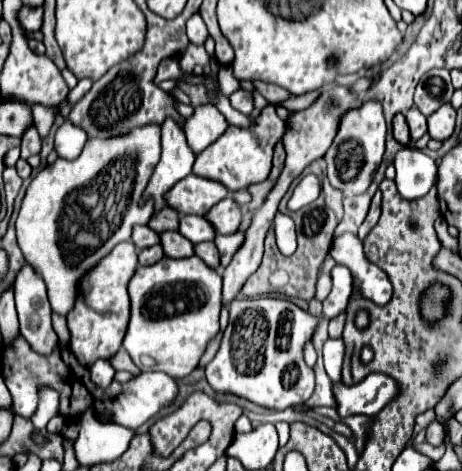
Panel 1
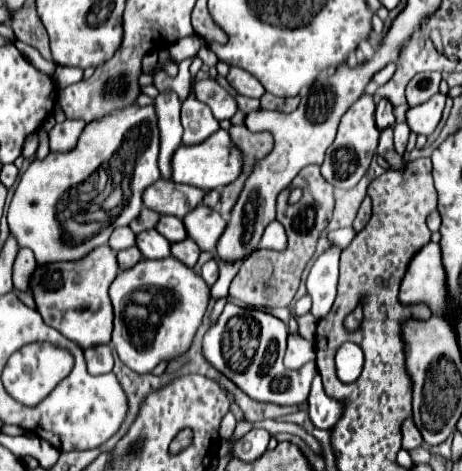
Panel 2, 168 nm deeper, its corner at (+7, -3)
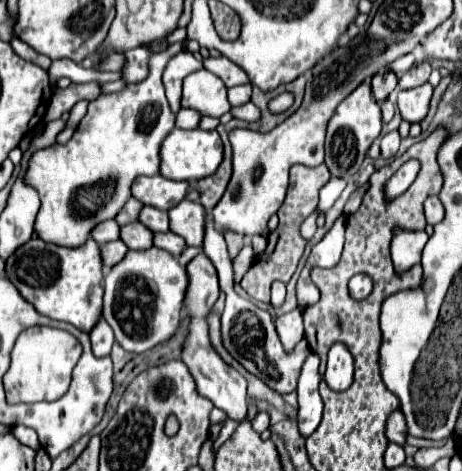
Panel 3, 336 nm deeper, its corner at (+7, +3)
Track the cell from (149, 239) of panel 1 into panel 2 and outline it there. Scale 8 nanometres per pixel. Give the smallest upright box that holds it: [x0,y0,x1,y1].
[109,227,135,251]

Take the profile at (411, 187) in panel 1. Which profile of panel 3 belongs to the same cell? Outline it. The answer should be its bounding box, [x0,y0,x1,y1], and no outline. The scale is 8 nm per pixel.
[381,93,395,123]

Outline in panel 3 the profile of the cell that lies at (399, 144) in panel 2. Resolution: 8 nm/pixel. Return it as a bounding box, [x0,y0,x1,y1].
[381,131,401,159]

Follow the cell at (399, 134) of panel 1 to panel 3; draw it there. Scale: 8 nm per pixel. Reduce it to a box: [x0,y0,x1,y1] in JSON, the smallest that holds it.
[373,71,397,103]

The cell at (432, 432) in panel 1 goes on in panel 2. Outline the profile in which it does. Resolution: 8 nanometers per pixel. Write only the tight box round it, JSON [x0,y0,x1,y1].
[401,419,423,451]

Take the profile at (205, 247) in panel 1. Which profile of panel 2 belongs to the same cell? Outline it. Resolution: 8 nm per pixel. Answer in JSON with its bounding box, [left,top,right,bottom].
[171,239,201,267]

